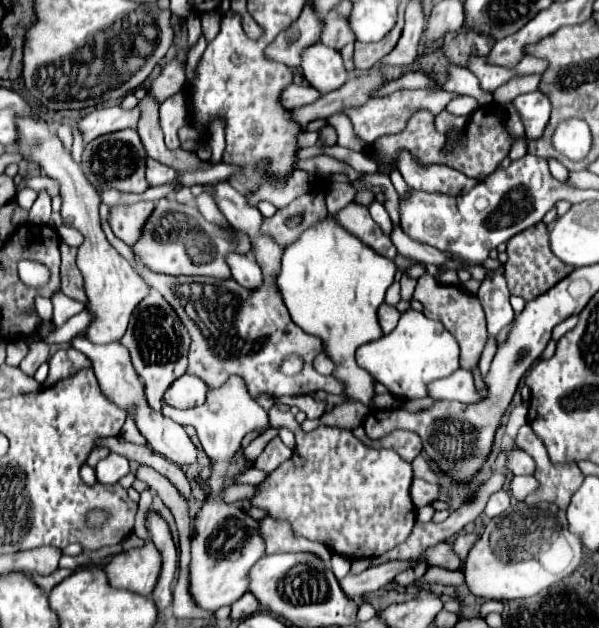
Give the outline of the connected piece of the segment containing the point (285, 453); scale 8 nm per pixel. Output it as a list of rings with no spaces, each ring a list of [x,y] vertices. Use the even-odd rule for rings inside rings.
[[[274,438],[274,440],[264,448],[264,452],[256,458],[254,466],[265,472],[272,472],[288,460],[292,454],[293,450],[288,448],[288,446],[284,446],[284,442],[282,442],[280,438]]]

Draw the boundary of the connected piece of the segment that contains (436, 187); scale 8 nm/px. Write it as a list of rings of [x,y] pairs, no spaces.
[[[400,150],[396,168],[400,170],[408,186],[416,190],[426,190],[426,192],[460,196],[478,184],[478,180],[468,178],[450,166],[436,166],[436,164],[424,166],[420,162],[414,162],[414,156],[410,156],[408,150]]]

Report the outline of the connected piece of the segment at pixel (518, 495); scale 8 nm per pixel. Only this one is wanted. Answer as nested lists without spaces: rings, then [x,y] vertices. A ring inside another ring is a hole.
[[[512,476],[508,482],[508,490],[516,500],[524,500],[530,492],[534,492],[536,486],[536,478],[532,476]]]

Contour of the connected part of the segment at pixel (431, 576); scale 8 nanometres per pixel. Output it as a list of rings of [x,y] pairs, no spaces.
[[[428,568],[422,582],[418,582],[416,586],[420,588],[426,584],[430,584],[430,586],[436,586],[436,584],[440,584],[440,586],[462,586],[464,574],[462,574],[462,570],[450,572],[450,570],[442,570],[442,568]]]

